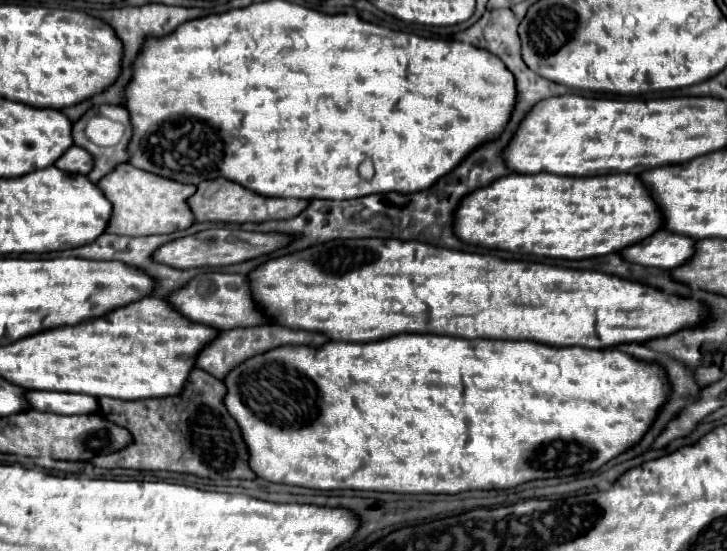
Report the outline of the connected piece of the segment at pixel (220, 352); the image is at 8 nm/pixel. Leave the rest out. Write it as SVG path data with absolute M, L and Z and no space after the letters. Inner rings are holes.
M251 326L251 328L233 328L233 330L219 330L217 338L209 342L209 346L205 346L201 350L201 354L197 356L197 368L209 370L209 374L213 374L215 378L225 378L225 374L237 366L237 362L243 362L245 358L253 356L253 354L261 354L263 350L269 350L273 346L283 346L285 342L309 342L309 346L321 346L321 342L327 342L327 338L323 334L317 332L305 332L305 330L289 330L283 326Z

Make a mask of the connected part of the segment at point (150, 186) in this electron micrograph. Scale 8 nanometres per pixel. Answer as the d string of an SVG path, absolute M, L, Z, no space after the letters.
M119 164L115 170L105 174L97 182L105 198L113 204L107 234L121 236L151 236L169 234L175 230L185 230L193 224L193 214L187 206L187 198L195 192L195 186L181 186L179 182L169 182L167 178L157 178L155 174L145 174L129 164Z

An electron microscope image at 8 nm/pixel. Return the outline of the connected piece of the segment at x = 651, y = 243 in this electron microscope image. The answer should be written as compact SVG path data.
M659 230L649 238L623 248L619 254L631 264L671 270L689 258L689 250L693 250L693 242L689 242L689 238L677 238L677 234Z

